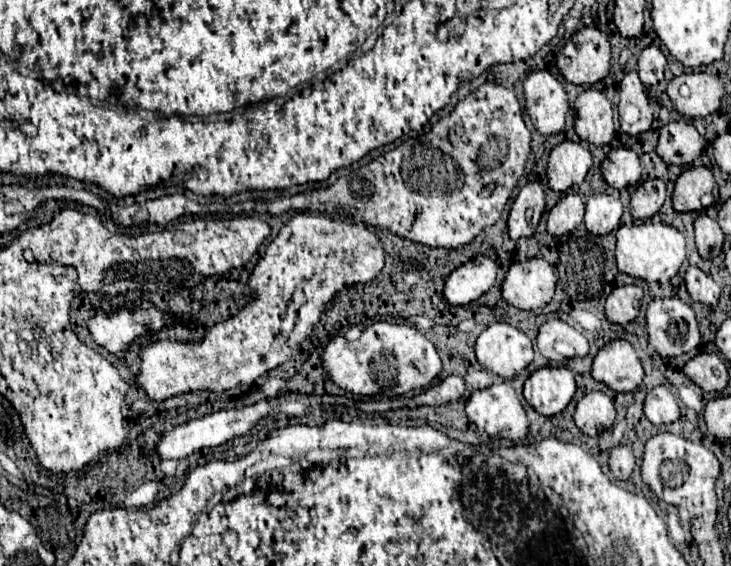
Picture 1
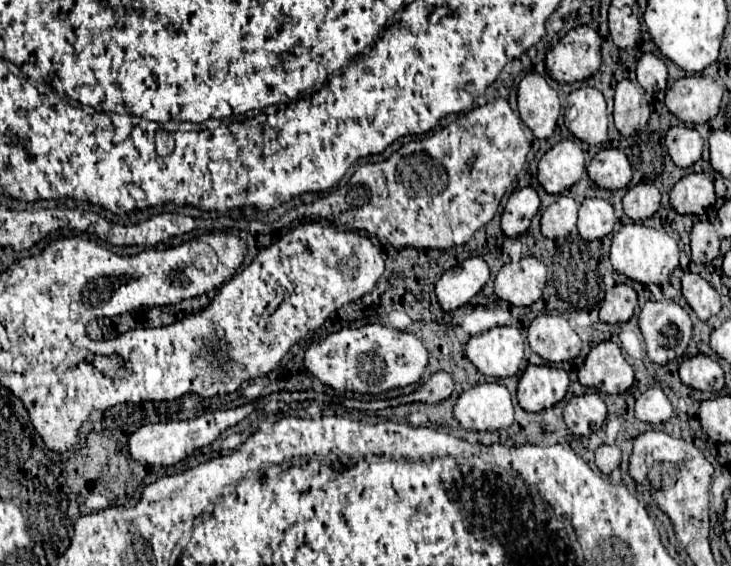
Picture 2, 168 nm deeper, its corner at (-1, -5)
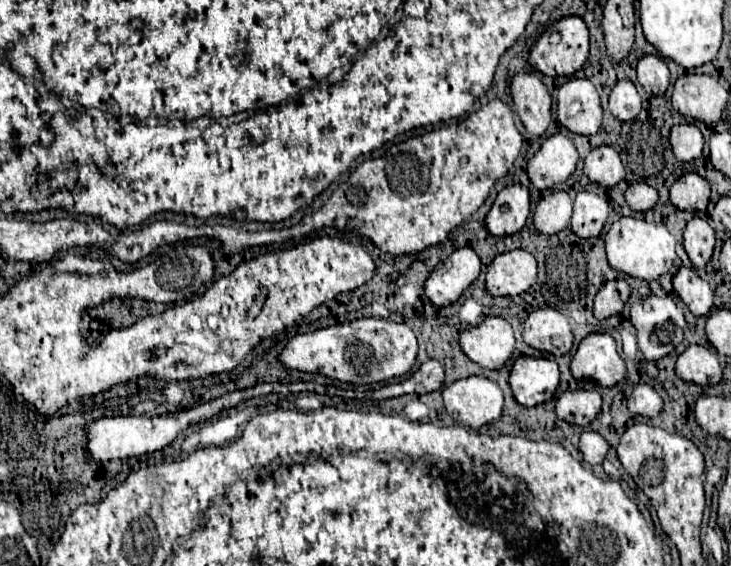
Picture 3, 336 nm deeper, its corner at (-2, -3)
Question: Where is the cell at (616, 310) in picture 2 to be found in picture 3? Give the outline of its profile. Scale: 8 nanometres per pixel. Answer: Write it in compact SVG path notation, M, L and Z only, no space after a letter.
M615 279L607 281L595 295L595 305L593 305L593 315L597 319L607 319L611 315L621 313L623 305L629 299L629 283L625 279Z

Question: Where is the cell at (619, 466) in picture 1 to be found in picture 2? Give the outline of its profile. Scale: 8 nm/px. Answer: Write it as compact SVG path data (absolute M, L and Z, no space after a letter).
M600 445L596 451L596 465L604 475L614 473L622 463L622 453L616 445Z

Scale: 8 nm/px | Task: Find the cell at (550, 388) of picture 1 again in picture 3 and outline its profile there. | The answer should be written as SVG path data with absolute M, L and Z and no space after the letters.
M521 355L509 373L513 397L523 407L535 407L549 401L559 385L559 369L551 359Z

